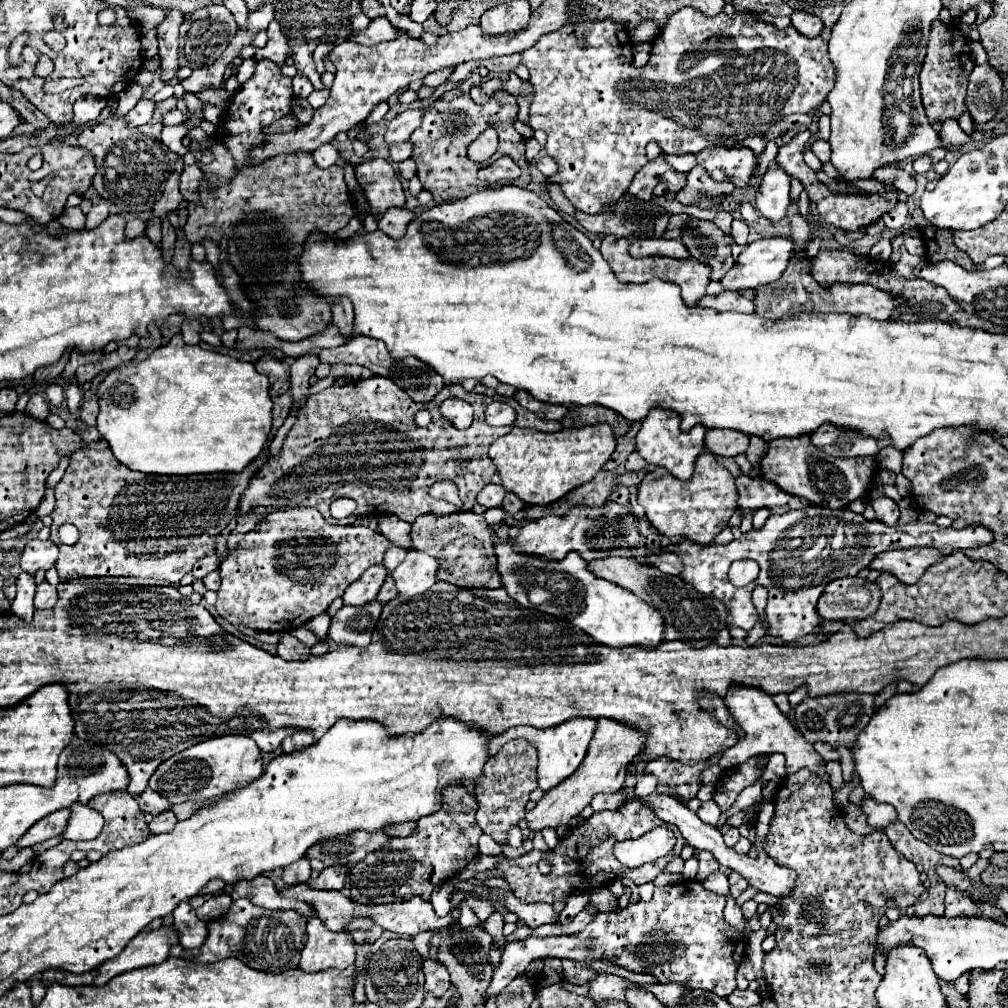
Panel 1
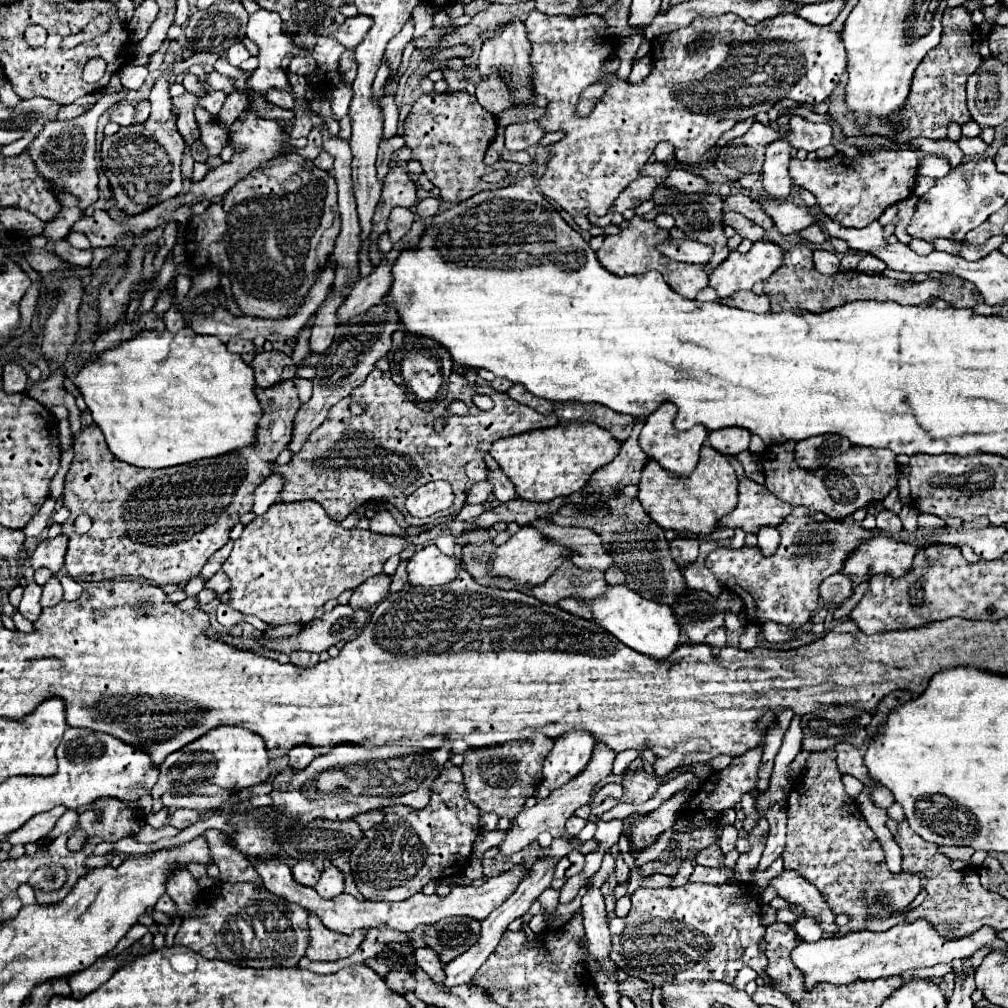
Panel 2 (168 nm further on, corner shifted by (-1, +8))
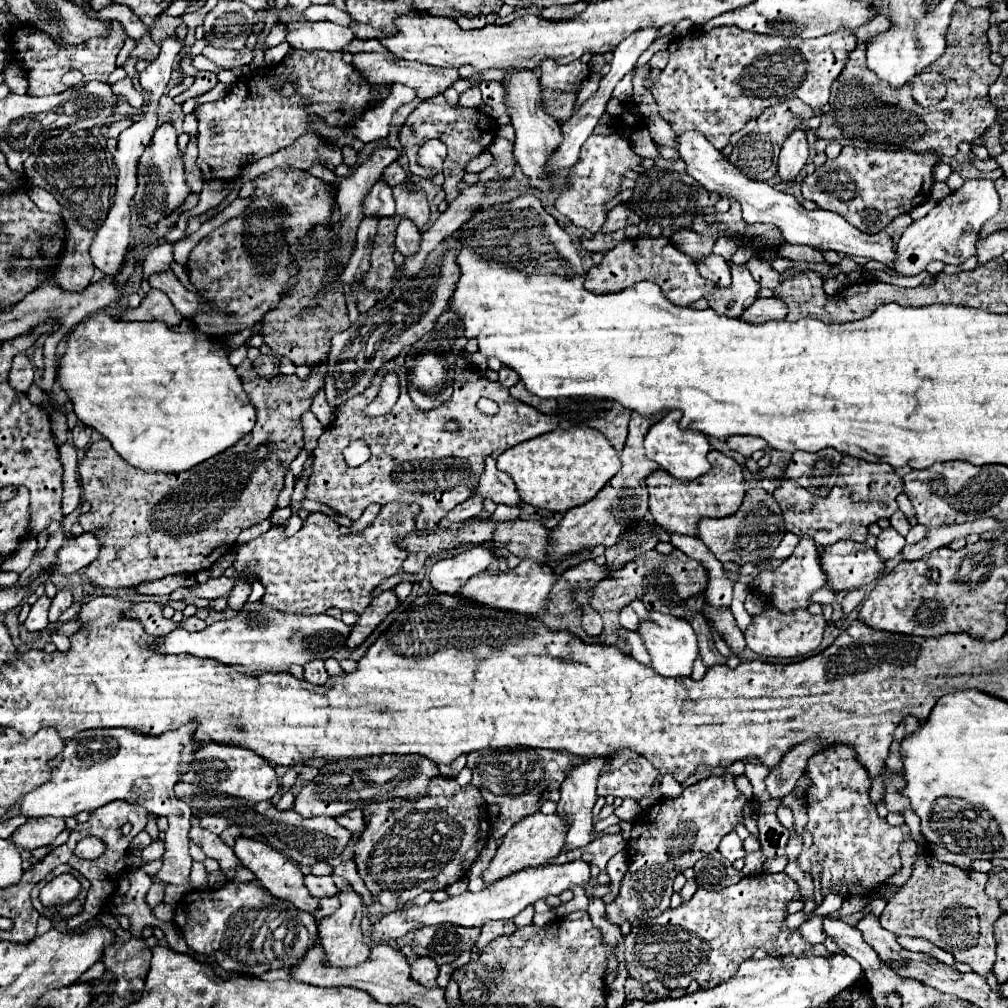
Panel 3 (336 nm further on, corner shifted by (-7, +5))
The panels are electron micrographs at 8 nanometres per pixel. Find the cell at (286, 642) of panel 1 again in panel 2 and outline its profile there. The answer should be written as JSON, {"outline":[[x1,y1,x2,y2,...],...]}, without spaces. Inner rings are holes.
{"outline":[[292,651,290,653,290,663,298,665,298,667,312,667,318,661,320,661,318,653,308,653,308,651]]}

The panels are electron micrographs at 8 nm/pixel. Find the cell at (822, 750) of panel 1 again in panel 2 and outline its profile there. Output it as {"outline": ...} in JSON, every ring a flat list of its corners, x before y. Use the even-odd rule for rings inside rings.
{"outline":[[840,743,834,749,836,749,836,761,838,761,840,773,848,773,848,775,860,779,862,783,874,783,870,779,870,775,866,773,866,765,864,765,866,745,862,749,854,749,854,747,846,745,846,743]]}

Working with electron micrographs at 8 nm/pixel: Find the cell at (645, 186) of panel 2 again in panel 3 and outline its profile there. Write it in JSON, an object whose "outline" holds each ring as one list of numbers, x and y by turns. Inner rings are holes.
{"outline":[[618,204,614,210,608,212,608,218,604,222,604,226,600,228,602,234,610,234,610,232,616,232,616,230,624,230,626,226,632,226,632,224,638,224,640,218,634,214,634,212,628,212,628,208,624,208,624,204]]}

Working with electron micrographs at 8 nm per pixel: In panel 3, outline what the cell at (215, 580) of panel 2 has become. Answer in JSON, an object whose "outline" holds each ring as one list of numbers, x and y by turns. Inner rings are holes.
{"outline":[[238,580,238,582,236,582,236,586,234,586,234,588,232,588,232,592,230,592,228,608,232,608,232,610,236,610,236,612,238,612,238,610,244,606,244,602,248,600,250,592,252,592,252,586,250,586,248,582,244,582,244,580]]}

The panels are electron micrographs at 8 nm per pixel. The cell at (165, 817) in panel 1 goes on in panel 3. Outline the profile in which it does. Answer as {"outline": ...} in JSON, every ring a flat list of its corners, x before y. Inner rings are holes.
{"outline":[[204,816,204,818,200,818,200,824,202,824,202,828,206,828,214,834,220,834,222,830,226,830,230,826,224,816]]}

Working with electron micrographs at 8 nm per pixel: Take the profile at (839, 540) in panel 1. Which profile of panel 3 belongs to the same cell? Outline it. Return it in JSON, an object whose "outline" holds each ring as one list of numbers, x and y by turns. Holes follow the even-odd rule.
{"outline":[[808,536,800,538,794,554,778,570,762,570,758,574,758,578,754,578,754,582,750,584,750,588,754,592,762,592,768,598,768,604,780,608,780,612,792,612,796,608,808,608,812,592,820,590,822,586,826,586,826,576,820,568,818,548,816,548,816,544,812,544,812,540,808,540]]}

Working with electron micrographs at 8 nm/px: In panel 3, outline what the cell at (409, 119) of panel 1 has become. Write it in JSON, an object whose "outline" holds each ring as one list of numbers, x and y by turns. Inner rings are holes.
{"outline":[[376,182,374,188,368,192,368,198,364,198,364,202,362,202,362,212,364,212,364,218,368,218,368,216,376,216,376,218,394,216,396,208,394,208,392,190,386,184]]}

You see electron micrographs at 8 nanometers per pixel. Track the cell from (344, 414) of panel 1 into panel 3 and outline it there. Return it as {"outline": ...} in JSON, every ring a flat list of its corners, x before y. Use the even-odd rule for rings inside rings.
{"outline":[[456,364,454,392,450,400,438,408,428,412,420,410,408,396,406,384,402,384,400,398,394,408,384,416,368,418,362,410,378,394,382,382,380,372,386,372,386,368,376,372,364,392,336,408,336,422,324,430,314,450,314,472,308,480,306,498,324,502,350,520,358,520,370,504,382,506,392,500,404,500,416,502,422,508,416,528,432,528,432,524,446,516,446,512,474,494,478,478,484,472,484,460,494,450,502,446,508,450,558,426,556,416,542,414,536,408,512,398,506,386,488,380,472,364],[484,396,498,404,498,414,488,416,478,410,476,402],[450,420,458,422,454,432,446,432,444,428],[352,440,364,440,372,450,372,458,358,468,350,468,342,456,342,450]]}

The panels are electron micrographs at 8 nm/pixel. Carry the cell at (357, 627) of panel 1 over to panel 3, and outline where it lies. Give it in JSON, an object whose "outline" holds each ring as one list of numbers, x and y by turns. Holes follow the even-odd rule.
{"outline":[[248,602,234,618,206,626,202,632,176,628,158,642,160,654,192,654,220,660,222,664,246,666,254,674,288,672,292,664,334,658,344,646,350,628,328,614,284,614,262,602]]}

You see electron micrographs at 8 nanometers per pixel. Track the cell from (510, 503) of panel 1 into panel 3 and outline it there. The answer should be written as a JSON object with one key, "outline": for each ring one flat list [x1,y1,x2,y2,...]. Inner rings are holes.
{"outline":[[486,458,486,468,480,476,480,484,474,494,490,498,496,504,508,504,508,506,520,504,520,496,516,496,516,486,512,484,512,478,496,468,494,458]]}

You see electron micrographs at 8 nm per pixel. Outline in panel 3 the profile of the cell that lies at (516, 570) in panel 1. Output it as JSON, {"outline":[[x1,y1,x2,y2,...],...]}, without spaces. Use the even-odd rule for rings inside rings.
{"outline":[[656,612,654,622,640,622,638,634,644,638,644,644,650,652,650,658,652,658,652,668,660,676,690,676,694,660,698,658,696,634,694,634,690,622]]}

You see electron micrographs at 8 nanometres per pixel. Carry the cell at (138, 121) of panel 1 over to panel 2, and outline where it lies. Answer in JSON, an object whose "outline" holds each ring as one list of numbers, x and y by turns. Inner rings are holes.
{"outline":[[124,103,124,105,118,105,112,111,110,121,118,123,118,125,132,125,134,123,134,117,136,117,136,107,132,103]]}

